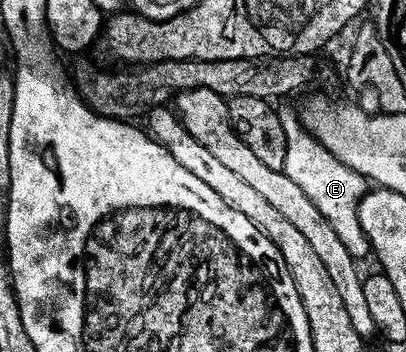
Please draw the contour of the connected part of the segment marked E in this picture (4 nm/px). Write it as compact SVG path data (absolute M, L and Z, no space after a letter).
M281 107L279 114L282 130L286 130L286 162L283 172L290 178L290 182L301 188L306 198L310 198L310 202L314 202L314 206L318 206L318 210L322 210L326 222L334 226L338 238L342 238L352 257L361 258L360 256L369 255L368 240L364 237L356 213L360 199L366 191L364 177L350 170L350 166L338 162L338 158L334 158L334 154L330 154L326 146L319 144L309 134L295 111L291 112L290 109Z

